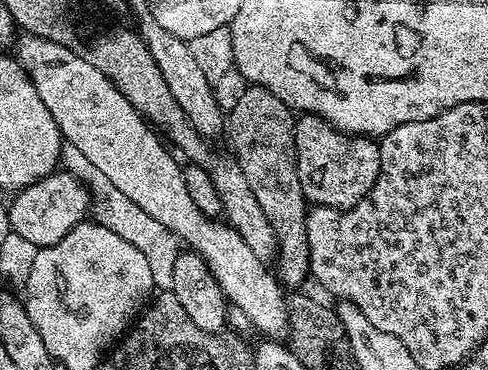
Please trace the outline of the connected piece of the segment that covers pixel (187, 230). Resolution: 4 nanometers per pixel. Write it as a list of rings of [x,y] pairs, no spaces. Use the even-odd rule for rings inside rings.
[[[23,33],[21,37],[16,42],[18,63],[32,80],[36,96],[44,100],[44,108],[52,112],[52,120],[56,120],[63,139],[80,148],[80,152],[84,152],[84,156],[88,156],[88,160],[92,160],[92,164],[96,164],[96,168],[100,168],[100,172],[104,172],[104,176],[108,176],[108,180],[112,180],[112,184],[116,184],[116,188],[120,188],[120,192],[124,192],[124,196],[128,196],[132,204],[137,204],[143,212],[148,212],[148,216],[152,216],[152,220],[157,220],[159,224],[164,224],[164,228],[168,228],[168,232],[172,232],[179,243],[199,254],[206,261],[206,266],[222,289],[227,303],[240,308],[240,312],[248,316],[255,331],[258,329],[262,336],[270,340],[281,339],[281,334],[287,333],[290,324],[290,311],[287,295],[275,271],[267,263],[261,262],[253,254],[252,248],[248,248],[248,244],[244,244],[244,240],[240,240],[240,236],[225,221],[209,218],[204,212],[200,212],[200,208],[196,208],[192,196],[188,196],[188,184],[184,184],[179,159],[158,143],[159,135],[138,113],[138,109],[128,104],[128,100],[115,88],[112,80],[108,80],[108,76],[104,76],[100,68],[90,63],[89,57],[82,55],[81,58],[76,51],[61,46],[61,41],[53,38],[41,38],[38,34],[28,33]]]

